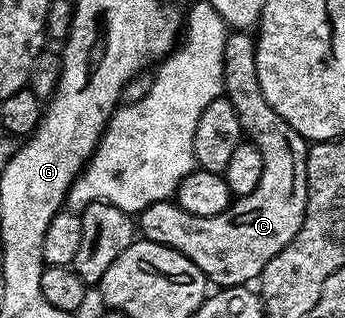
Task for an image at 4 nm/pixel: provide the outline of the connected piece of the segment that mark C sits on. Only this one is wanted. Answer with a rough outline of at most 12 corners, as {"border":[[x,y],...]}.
{"border":[[250,31],[227,32],[225,97],[264,159],[220,215],[137,214],[218,287],[249,286],[300,231],[308,142],[264,99]]}

